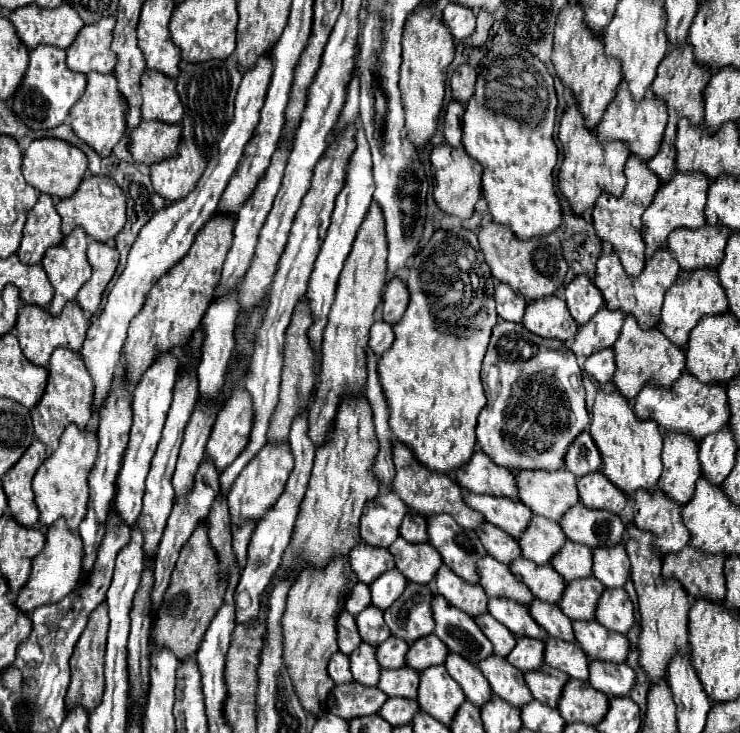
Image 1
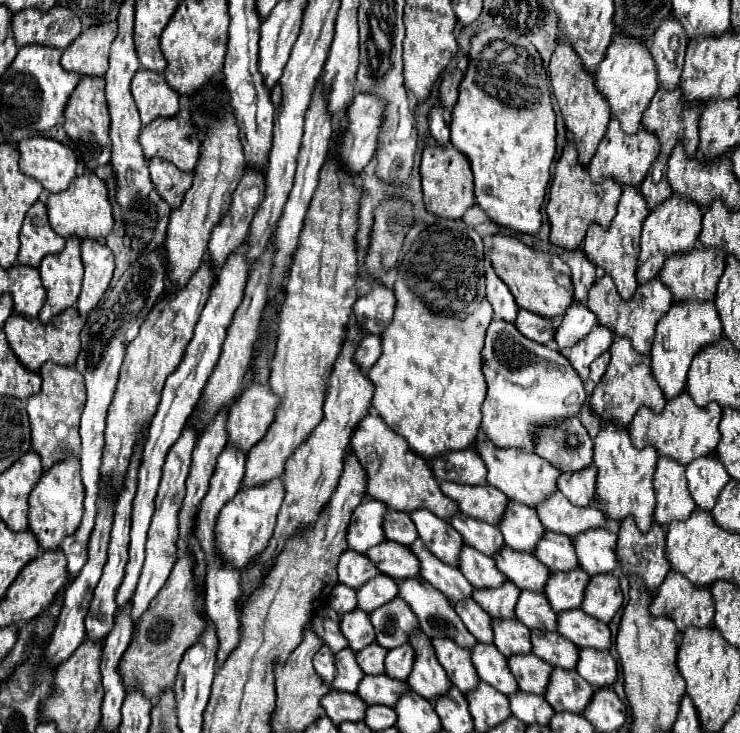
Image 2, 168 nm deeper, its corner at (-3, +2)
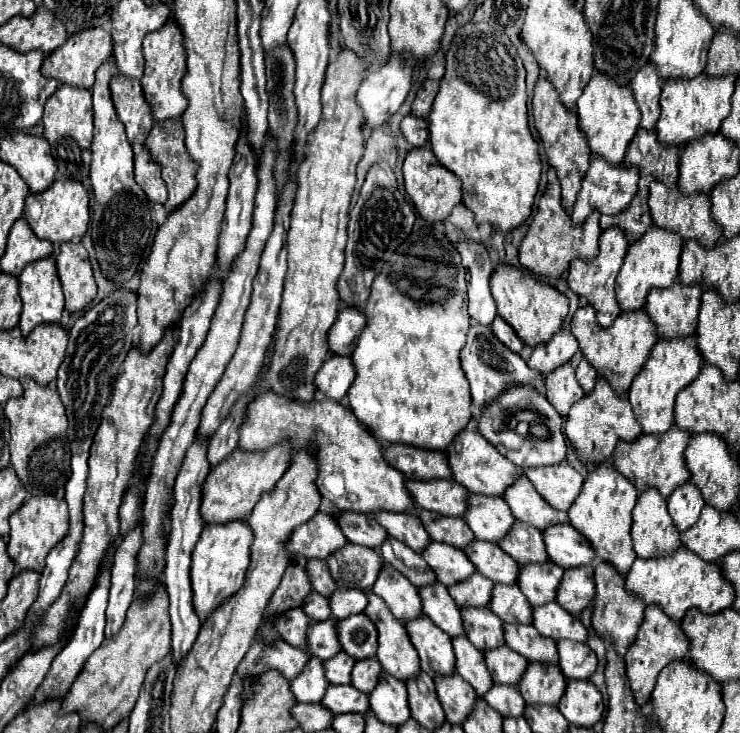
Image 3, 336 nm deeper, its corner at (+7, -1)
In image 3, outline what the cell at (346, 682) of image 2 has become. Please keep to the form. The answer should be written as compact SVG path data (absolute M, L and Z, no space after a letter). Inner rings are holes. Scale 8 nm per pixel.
M312 656L304 672L292 680L292 692L298 702L322 702L330 682L326 678L324 660Z

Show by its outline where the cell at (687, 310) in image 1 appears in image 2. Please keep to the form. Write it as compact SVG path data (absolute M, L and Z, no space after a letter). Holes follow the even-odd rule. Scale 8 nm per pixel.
M684 301L674 303L670 311L658 321L656 325L656 337L652 345L652 375L662 389L662 393L668 399L678 397L686 389L686 373L690 369L690 363L696 353L700 353L704 347L714 345L722 339L722 323L716 313L714 301Z

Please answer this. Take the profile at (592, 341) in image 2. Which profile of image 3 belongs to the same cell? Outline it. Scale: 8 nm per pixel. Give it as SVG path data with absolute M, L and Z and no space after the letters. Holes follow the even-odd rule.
M568 360L566 364L558 366L554 372L546 378L546 398L552 402L552 406L566 416L570 406L584 396L584 390L576 382L576 366Z

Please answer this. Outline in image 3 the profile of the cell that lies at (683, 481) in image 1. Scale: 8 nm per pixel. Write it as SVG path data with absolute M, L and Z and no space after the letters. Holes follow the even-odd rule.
M648 488L640 494L632 516L632 540L638 556L674 552L680 544L680 532L668 516L668 502L656 488Z

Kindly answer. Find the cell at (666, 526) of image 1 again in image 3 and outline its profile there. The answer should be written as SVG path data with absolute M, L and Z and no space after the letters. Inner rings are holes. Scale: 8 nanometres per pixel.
M600 560L594 568L594 582L596 582L596 600L594 600L594 628L598 630L600 636L604 636L606 640L610 640L618 654L626 654L628 644L632 644L632 640L636 638L638 626L642 622L644 616L644 600L636 598L634 594L630 594L624 584L626 584L626 576L622 572L618 572L608 560Z

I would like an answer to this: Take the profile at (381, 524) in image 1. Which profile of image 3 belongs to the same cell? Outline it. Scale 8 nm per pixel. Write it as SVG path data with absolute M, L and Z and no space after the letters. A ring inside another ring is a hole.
M318 512L304 526L298 526L292 534L288 550L296 556L302 554L306 558L326 560L336 550L344 548L348 538L344 536L338 518L328 512Z

